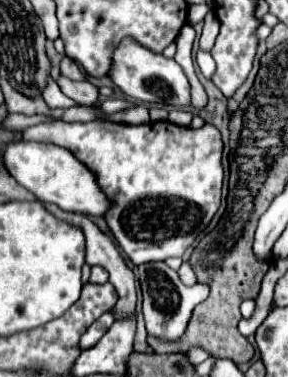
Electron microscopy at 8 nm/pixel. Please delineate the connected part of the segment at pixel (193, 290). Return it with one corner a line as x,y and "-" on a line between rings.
148,262
148,264
138,266
138,270
140,270
140,276
138,276
140,288
142,288
142,296
144,296
142,314
144,314
148,336
154,336
158,340
168,340
168,342
180,340
182,334
186,332
194,306
204,302
204,298
208,296
208,286
206,284
184,286
180,282
178,272
168,268
164,262

